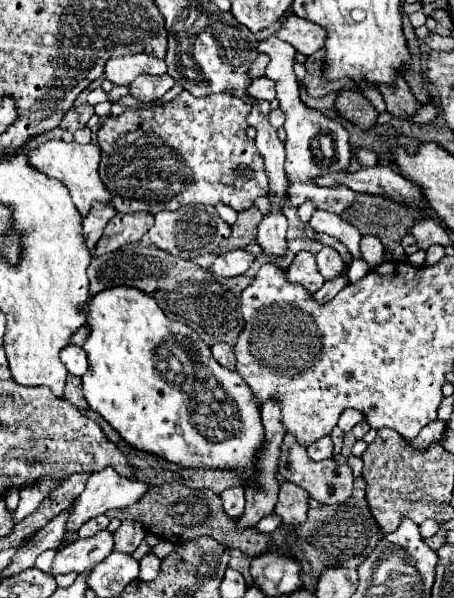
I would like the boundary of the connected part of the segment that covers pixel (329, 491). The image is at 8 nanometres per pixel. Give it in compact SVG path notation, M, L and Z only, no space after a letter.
M284 436L284 442L280 446L280 466L278 472L288 480L304 488L310 498L318 500L320 504L342 504L350 498L352 488L354 488L354 476L348 466L338 466L334 460L324 460L324 462L314 462L308 458L306 448L296 444L294 436Z

